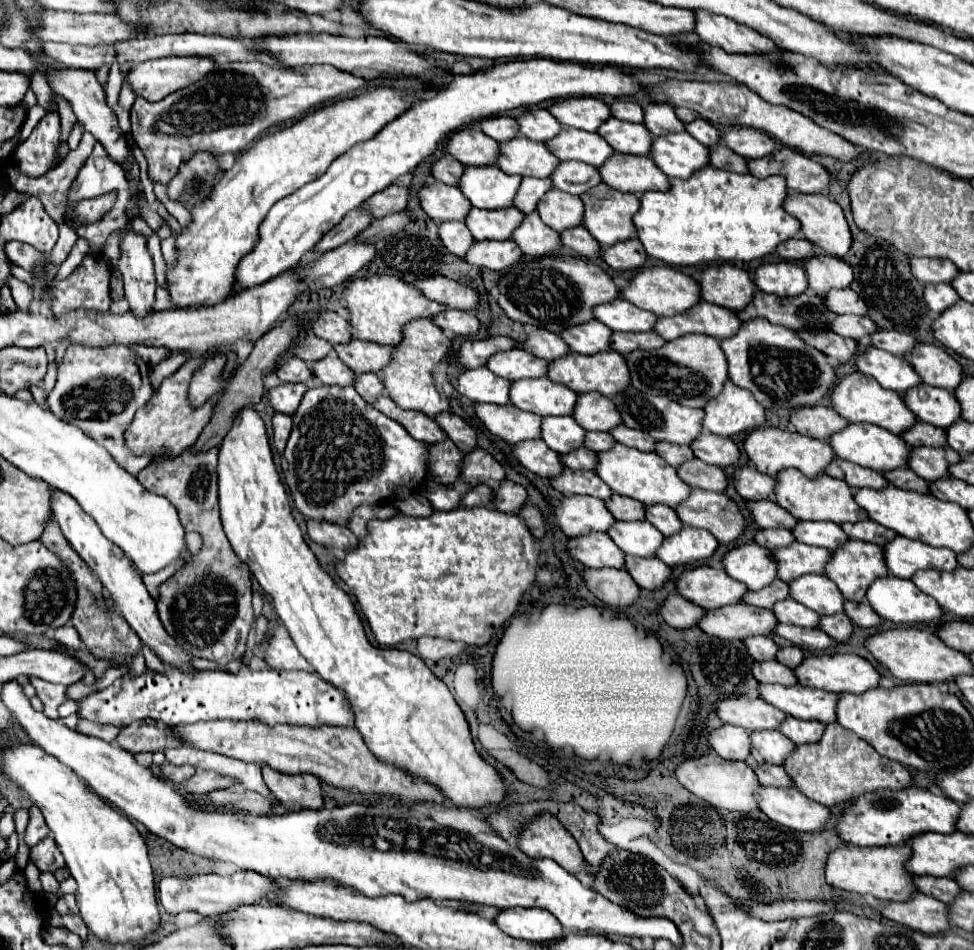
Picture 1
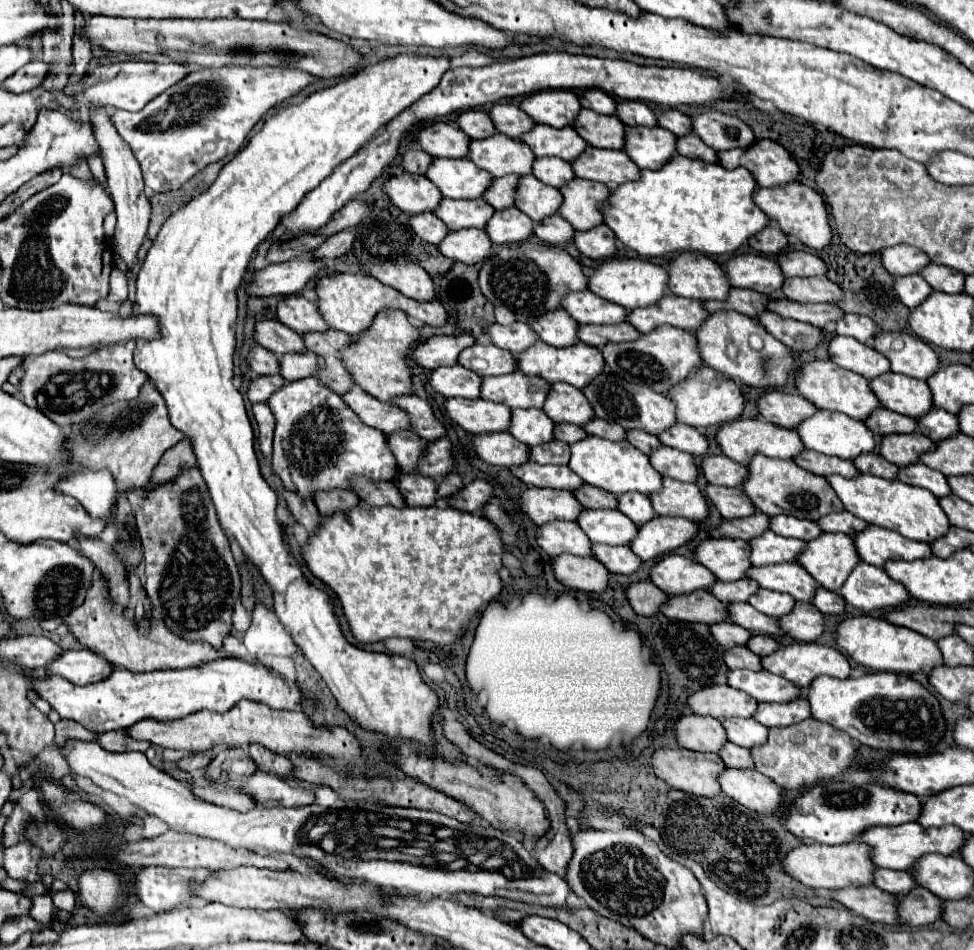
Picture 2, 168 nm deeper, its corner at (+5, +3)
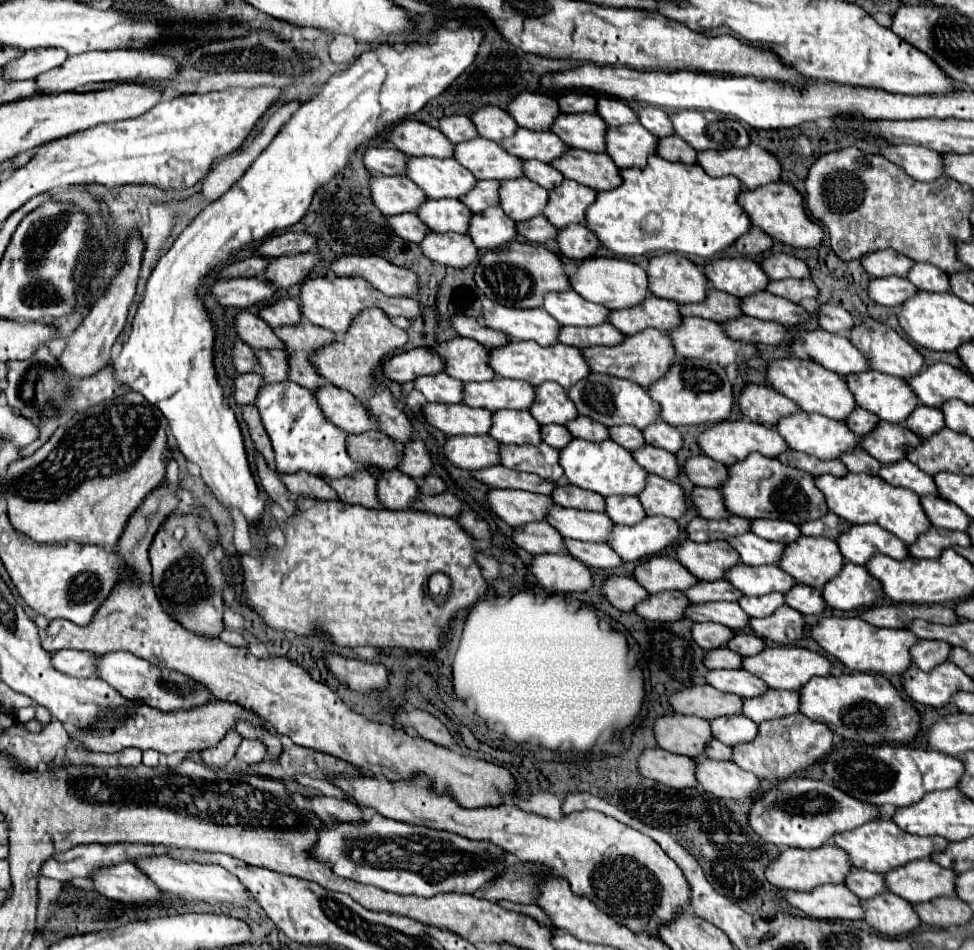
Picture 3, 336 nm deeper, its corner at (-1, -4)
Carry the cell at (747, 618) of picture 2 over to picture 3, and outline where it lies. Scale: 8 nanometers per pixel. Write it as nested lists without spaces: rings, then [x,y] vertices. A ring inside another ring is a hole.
[[[706,602],[692,604],[686,610],[686,618],[694,622],[716,622],[732,630],[748,630],[748,614],[738,606],[738,602]]]

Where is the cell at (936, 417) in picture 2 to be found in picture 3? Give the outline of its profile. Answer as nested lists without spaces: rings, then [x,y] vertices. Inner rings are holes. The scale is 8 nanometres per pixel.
[[[918,406],[910,414],[906,424],[920,438],[930,438],[932,434],[936,434],[938,430],[942,430],[946,426],[942,422],[942,412],[938,408],[928,408],[928,406]]]

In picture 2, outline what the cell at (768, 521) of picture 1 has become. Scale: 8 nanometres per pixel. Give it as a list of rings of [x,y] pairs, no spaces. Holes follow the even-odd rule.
[[[708,485],[706,487],[706,499],[720,511],[724,519],[740,519],[756,513],[752,503],[744,499],[744,493],[740,487],[718,487],[718,485]]]

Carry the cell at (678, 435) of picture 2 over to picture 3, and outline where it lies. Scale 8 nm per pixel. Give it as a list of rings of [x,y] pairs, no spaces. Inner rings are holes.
[[[662,420],[644,428],[644,438],[650,446],[658,446],[658,448],[664,448],[668,452],[678,452],[684,446],[684,440],[682,440],[678,428],[668,426]]]

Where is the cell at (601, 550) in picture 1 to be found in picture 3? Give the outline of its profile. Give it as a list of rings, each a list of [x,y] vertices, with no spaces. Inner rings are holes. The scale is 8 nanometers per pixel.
[[[532,522],[514,530],[514,542],[532,554],[566,554],[564,538],[548,522]]]

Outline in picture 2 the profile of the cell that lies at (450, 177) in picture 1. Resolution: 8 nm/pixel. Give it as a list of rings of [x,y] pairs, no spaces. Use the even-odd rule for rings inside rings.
[[[410,147],[404,155],[402,155],[402,169],[408,171],[408,173],[424,173],[428,169],[428,163],[432,161],[432,157],[420,149],[414,149]]]

